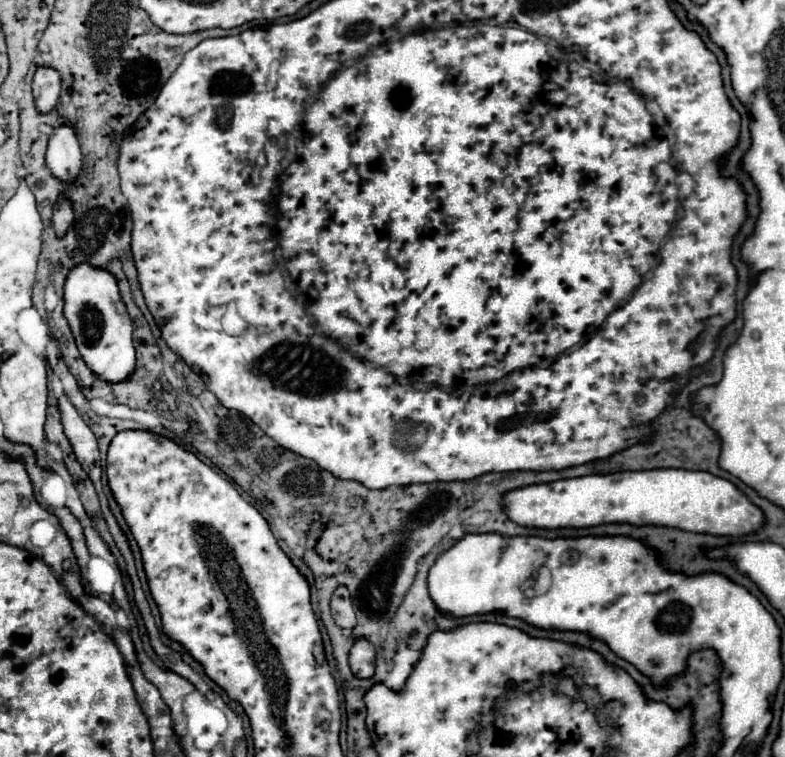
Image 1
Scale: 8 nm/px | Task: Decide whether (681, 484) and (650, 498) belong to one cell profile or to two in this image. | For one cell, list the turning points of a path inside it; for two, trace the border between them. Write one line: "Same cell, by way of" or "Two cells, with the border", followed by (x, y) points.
Same cell, by way of (665, 494)

